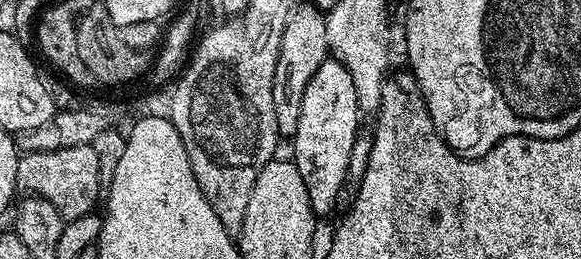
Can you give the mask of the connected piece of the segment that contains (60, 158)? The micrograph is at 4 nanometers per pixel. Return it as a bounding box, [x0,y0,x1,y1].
[16,145,104,221]

